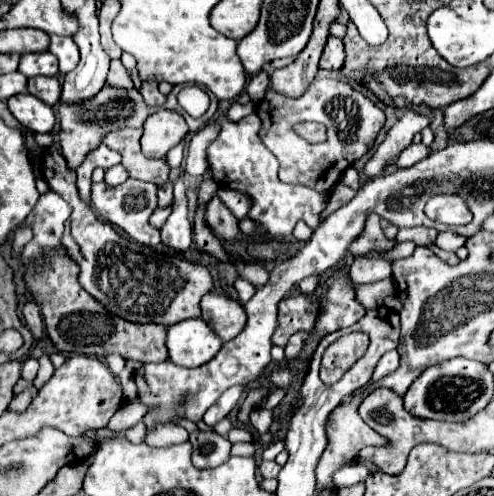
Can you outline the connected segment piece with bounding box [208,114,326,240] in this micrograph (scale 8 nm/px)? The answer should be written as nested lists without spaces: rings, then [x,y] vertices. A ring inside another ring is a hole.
[[[258,114],[244,116],[236,124],[228,122],[226,116],[220,116],[216,122],[222,126],[222,130],[218,138],[208,146],[208,164],[214,180],[222,188],[246,192],[252,198],[248,216],[260,222],[270,236],[276,236],[280,240],[290,238],[288,234],[292,234],[296,220],[304,220],[312,230],[316,230],[320,226],[320,212],[324,210],[326,196],[320,196],[320,192],[316,192],[314,188],[284,184],[278,180],[278,160],[260,140],[258,132],[262,122]]]

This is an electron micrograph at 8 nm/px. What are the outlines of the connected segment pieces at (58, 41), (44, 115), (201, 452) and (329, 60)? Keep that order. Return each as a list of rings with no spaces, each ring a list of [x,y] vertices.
[[[50,36],[50,48],[48,48],[60,64],[60,74],[68,74],[70,70],[76,68],[78,64],[78,48],[74,44],[72,38],[64,38],[64,36]]]
[[[22,92],[8,98],[8,108],[12,116],[26,128],[36,130],[38,134],[48,134],[54,128],[54,112],[52,106],[44,104],[36,96]]]
[[[196,430],[190,434],[190,444],[192,444],[192,464],[196,468],[216,468],[230,458],[232,444],[228,442],[228,438],[216,432]]]
[[[328,36],[322,58],[320,58],[320,68],[324,70],[338,70],[344,62],[344,44],[336,36]]]

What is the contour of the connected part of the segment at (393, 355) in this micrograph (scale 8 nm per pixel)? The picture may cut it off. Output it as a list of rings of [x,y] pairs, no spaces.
[[[390,350],[390,352],[386,352],[386,354],[380,358],[380,362],[376,364],[376,370],[374,370],[374,376],[372,376],[372,380],[376,382],[376,380],[384,378],[386,374],[394,372],[398,366],[400,366],[400,356],[398,356],[398,352],[396,352],[396,350]]]

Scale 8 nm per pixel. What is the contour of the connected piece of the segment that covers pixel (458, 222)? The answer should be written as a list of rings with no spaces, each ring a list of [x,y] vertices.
[[[434,196],[426,204],[426,216],[448,226],[466,226],[472,222],[468,206],[458,196]]]

